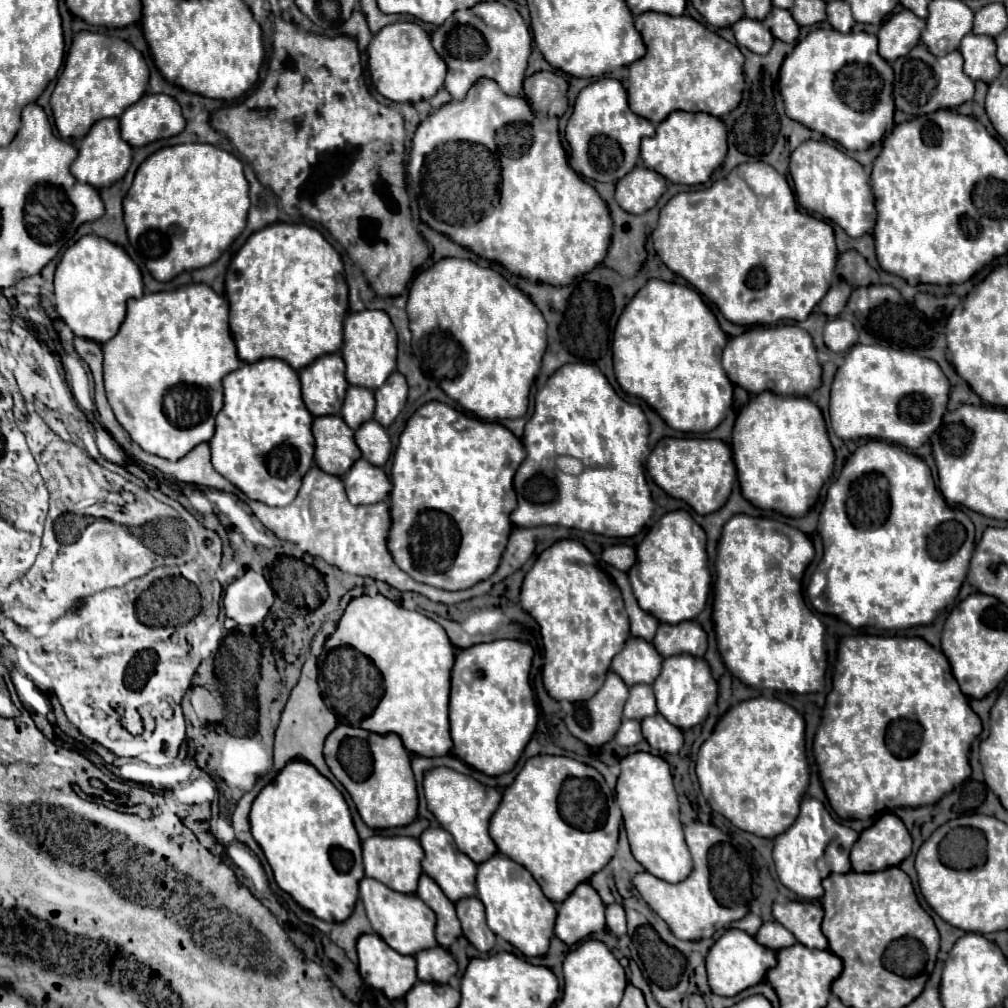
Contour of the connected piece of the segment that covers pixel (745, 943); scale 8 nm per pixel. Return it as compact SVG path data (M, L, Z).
M728 929L712 947L706 957L706 969L708 969L708 983L710 989L716 995L732 997L756 983L760 983L768 969L776 965L776 951L766 949L764 945L758 945L758 941L740 929Z

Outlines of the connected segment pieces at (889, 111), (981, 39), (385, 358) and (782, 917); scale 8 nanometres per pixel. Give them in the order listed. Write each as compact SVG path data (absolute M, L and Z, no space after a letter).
M810 31L784 59L778 87L790 119L840 143L844 149L868 149L882 141L886 129L894 125L894 71L878 55L878 39L870 33Z
M968 33L960 45L960 53L964 57L964 73L974 81L994 81L1002 69L1002 65L998 65L994 49L996 45L992 37Z
M380 309L348 313L344 319L342 357L346 361L346 379L350 385L360 385L372 391L382 387L386 377L396 369L397 360L397 334L388 313Z
M788 901L788 903L774 903L774 919L782 923L794 937L812 949L828 949L828 941L820 929L822 925L822 907L818 903L802 903L802 901Z

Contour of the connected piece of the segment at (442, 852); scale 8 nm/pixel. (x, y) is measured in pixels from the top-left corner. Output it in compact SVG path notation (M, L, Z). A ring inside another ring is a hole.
M428 827L420 835L420 845L424 849L424 859L422 859L424 873L430 875L440 885L440 889L446 893L446 897L450 901L458 901L462 897L470 897L476 893L476 885L474 885L476 863L470 857L466 857L462 851L458 851L458 847L454 845L454 837L450 837L450 833L446 833L446 829Z

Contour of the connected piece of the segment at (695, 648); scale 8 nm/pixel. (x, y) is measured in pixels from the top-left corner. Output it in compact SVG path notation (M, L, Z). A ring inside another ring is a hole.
M682 621L678 625L660 623L652 643L662 657L670 657L674 653L702 657L706 653L706 631L696 621Z

